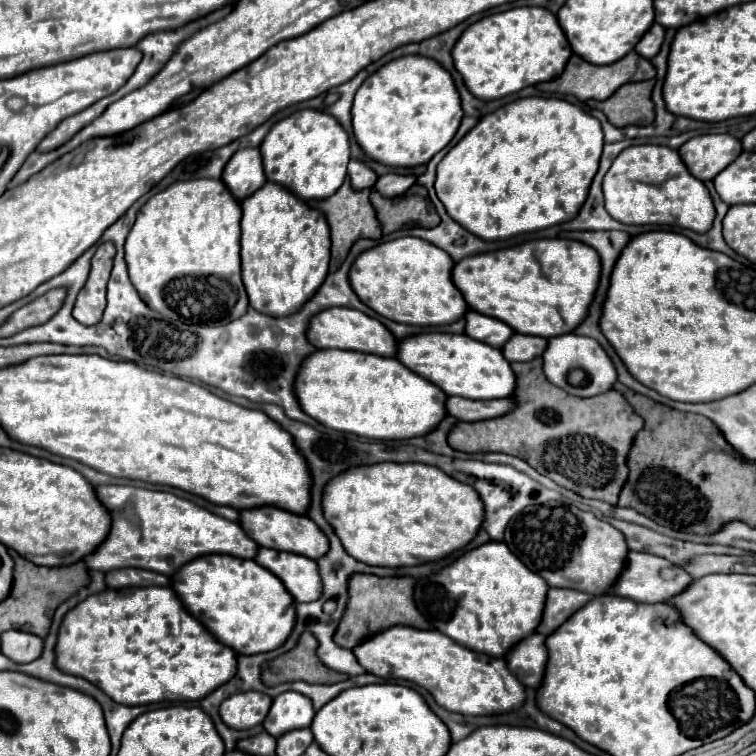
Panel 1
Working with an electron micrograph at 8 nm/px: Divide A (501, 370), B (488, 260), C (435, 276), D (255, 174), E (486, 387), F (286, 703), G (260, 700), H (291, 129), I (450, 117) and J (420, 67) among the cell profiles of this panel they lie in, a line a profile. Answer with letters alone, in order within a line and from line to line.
A E
B
C
D
F
G
H
I J

